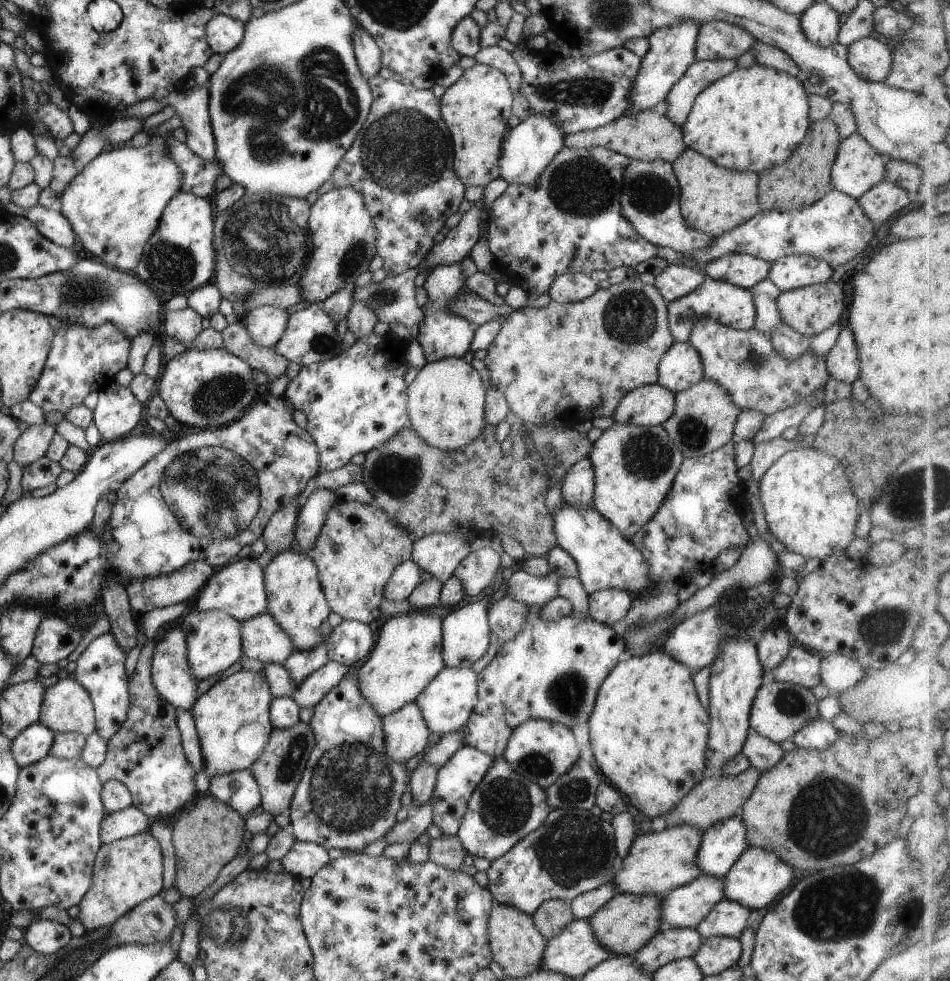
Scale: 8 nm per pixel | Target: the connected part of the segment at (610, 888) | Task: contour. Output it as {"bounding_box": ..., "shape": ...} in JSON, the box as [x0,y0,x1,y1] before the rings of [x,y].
{"bounding_box":[570,880,616,919],"shape":[[[610,880],[592,890],[579,894],[570,901],[574,919],[589,919],[591,916],[594,916],[604,904],[614,898],[615,894],[616,886]]]}

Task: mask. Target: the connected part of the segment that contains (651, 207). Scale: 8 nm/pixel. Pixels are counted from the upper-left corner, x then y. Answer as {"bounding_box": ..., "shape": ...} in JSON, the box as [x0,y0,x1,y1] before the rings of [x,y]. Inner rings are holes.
{"bounding_box":[620,159,714,254],"shape":[[[630,159],[628,166],[622,172],[620,214],[632,224],[632,228],[635,228],[646,242],[657,247],[668,246],[676,252],[688,254],[710,246],[714,238],[688,228],[680,212],[679,190],[673,163],[662,159],[651,161]]]}

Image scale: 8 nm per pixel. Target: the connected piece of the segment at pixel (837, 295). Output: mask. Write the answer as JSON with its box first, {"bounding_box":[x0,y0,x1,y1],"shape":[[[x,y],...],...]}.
{"bounding_box":[777,280,844,338],"shape":[[[827,280],[820,284],[796,288],[796,290],[781,291],[777,298],[777,305],[784,324],[801,335],[812,338],[840,322],[844,312],[844,292],[836,282]]]}

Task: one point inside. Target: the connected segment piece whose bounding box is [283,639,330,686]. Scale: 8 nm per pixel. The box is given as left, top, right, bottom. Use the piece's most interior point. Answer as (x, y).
(300, 665)

